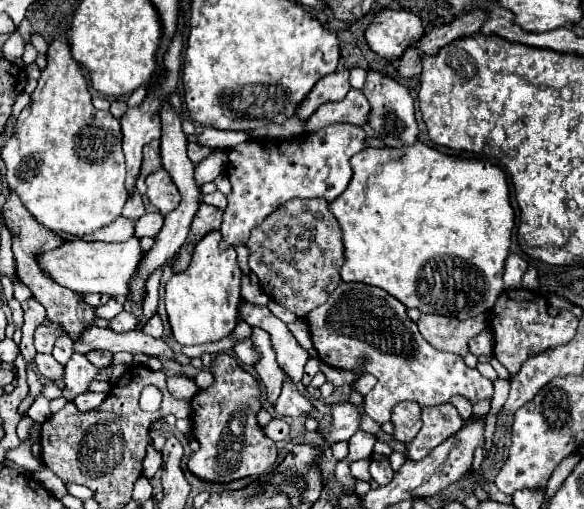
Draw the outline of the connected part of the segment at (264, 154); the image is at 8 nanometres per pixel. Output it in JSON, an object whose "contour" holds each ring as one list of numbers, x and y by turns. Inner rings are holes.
{"contour":[[337,123,321,129,321,133,315,135,299,135,293,139,273,139,273,141,247,141,229,151,229,163,225,167,225,173,233,185,233,191,227,197,227,209,223,213,223,223,221,223,221,247,237,247,239,243,247,243,251,237,251,231,259,227,265,217,269,217,275,209,285,205,293,197,321,197,327,199,329,203,335,201,351,183,353,179,353,169,349,165,349,159,365,149,365,133,357,125,349,123]]}

